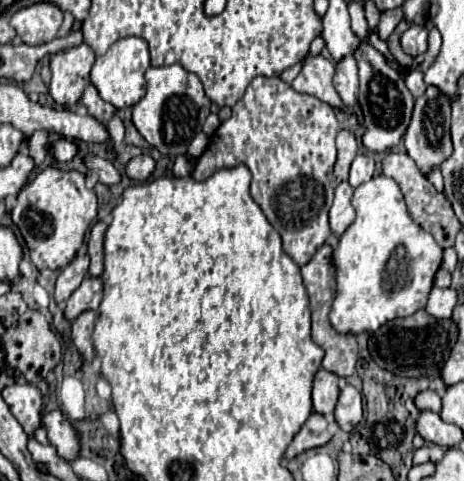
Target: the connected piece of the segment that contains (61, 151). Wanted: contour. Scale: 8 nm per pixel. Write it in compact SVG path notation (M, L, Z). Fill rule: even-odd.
M61 137L61 139L53 141L53 145L49 147L49 153L57 163L69 163L79 153L79 147L75 141Z

